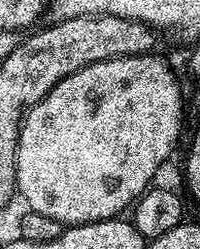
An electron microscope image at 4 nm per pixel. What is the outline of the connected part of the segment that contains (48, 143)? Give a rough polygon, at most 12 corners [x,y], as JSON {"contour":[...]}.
{"contour":[[157,52],[25,110],[16,193],[63,227],[151,188],[182,129]]}

